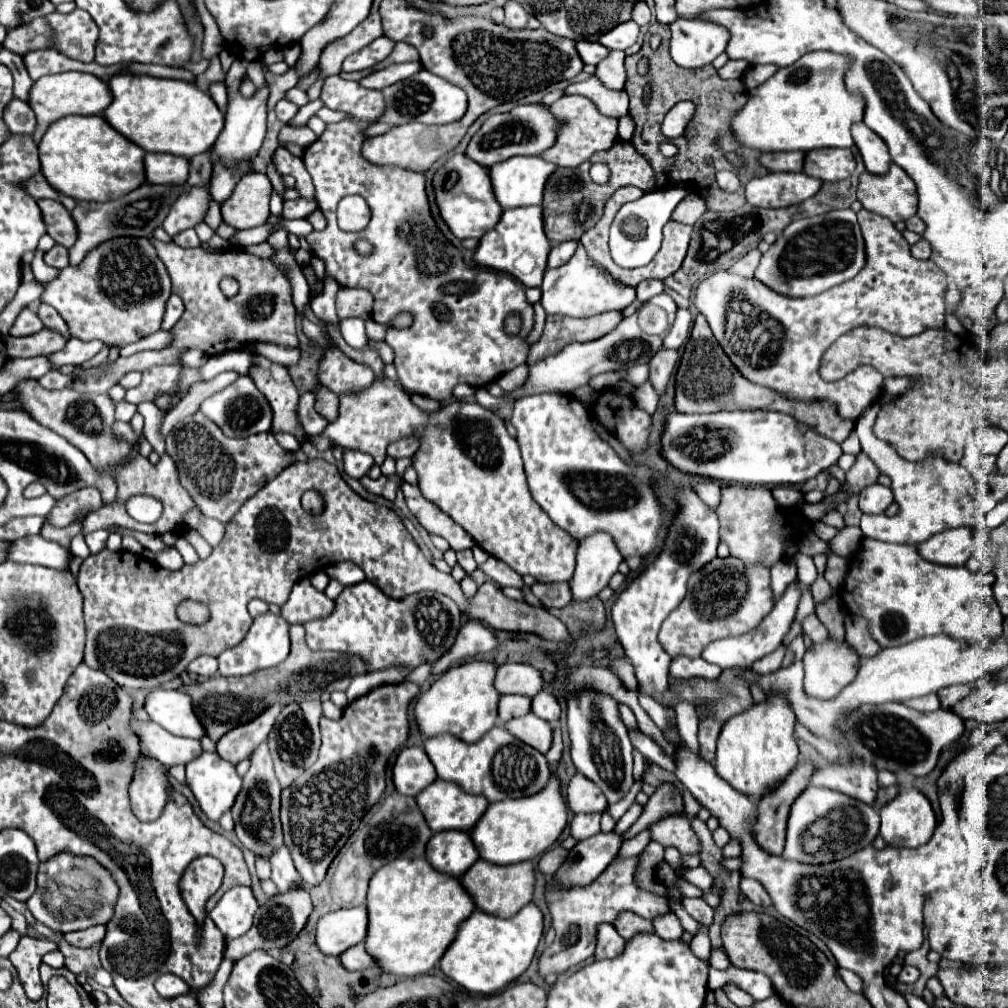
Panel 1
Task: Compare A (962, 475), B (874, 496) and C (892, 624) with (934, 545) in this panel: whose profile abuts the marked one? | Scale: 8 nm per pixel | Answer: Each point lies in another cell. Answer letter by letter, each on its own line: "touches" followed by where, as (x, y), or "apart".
A: touches (941, 530)
B: apart
C: touches (934, 562)

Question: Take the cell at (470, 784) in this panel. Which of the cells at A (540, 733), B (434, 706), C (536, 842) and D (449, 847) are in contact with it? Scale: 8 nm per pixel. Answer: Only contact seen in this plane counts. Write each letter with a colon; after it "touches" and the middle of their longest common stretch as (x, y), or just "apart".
A: touches (520, 740)
B: touches (460, 738)
C: touches (524, 797)
D: apart

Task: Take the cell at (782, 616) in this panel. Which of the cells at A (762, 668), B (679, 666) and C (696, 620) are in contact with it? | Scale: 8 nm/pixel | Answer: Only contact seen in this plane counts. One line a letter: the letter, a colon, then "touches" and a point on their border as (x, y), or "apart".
A: touches (763, 656)
B: touches (711, 662)
C: touches (740, 634)

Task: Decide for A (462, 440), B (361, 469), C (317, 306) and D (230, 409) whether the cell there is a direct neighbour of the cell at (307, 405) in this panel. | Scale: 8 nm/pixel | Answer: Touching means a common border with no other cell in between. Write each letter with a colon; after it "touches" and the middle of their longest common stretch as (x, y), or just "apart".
A: touches (321, 433)
B: apart
C: apart
D: apart

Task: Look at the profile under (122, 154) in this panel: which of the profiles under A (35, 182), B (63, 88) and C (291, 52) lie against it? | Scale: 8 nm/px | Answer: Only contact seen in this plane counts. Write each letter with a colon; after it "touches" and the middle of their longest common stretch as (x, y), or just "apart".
A: touches (49, 183)
B: touches (66, 116)
C: apart

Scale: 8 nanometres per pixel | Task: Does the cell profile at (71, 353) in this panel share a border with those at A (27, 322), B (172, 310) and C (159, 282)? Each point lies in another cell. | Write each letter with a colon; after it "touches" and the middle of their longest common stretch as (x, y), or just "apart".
A: apart
B: apart
C: touches (90, 340)

